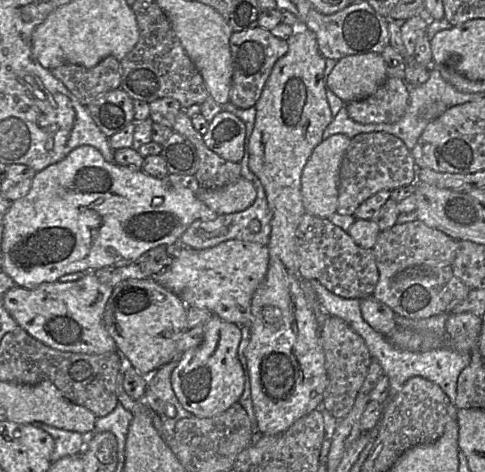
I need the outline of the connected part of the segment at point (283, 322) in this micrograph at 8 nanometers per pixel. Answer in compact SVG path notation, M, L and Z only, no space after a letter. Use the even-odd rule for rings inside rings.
M298 24L294 27L294 33L292 36L285 40L288 43L288 51L284 56L279 58L274 64L271 73L265 83L265 86L262 90L262 93L257 100L255 123L253 131L249 138L249 161L248 166L253 174L257 176L263 185L267 203L269 208L272 211L271 219L271 234L270 240L267 245L269 250L269 266L265 279L255 292L252 301L251 301L251 322L250 327L250 340L247 348L245 349L244 356L246 359L246 364L248 368L248 373L250 377L250 388L251 388L251 399L253 404L253 409L256 418L256 430L260 434L274 435L279 434L287 430L296 420L303 417L304 415L310 413L313 410L316 410L317 407L323 401L323 395L328 385L328 378L325 369L325 355L323 348L320 342L320 326L317 320L317 317L311 307L308 305L304 292L301 288L301 275L298 268L298 261L296 255L296 231L299 226L299 223L302 217L306 214L301 195L301 175L305 164L307 163L309 157L311 156L314 148L323 140L322 135L325 128L333 120L331 110L327 101L323 73L325 70L326 59L320 54L317 40L315 34L310 31L305 24Z

